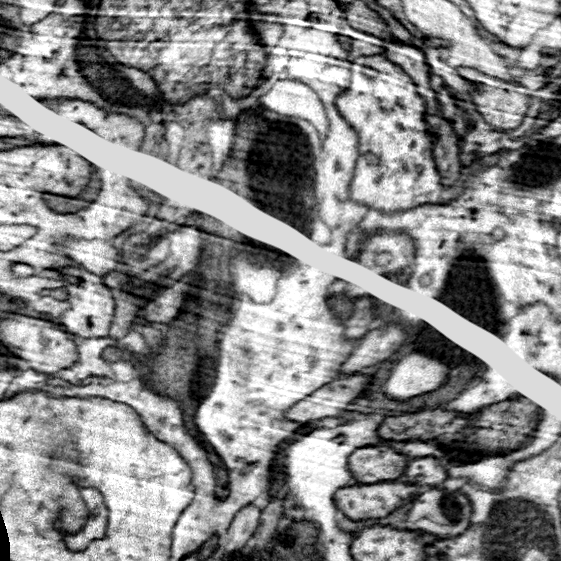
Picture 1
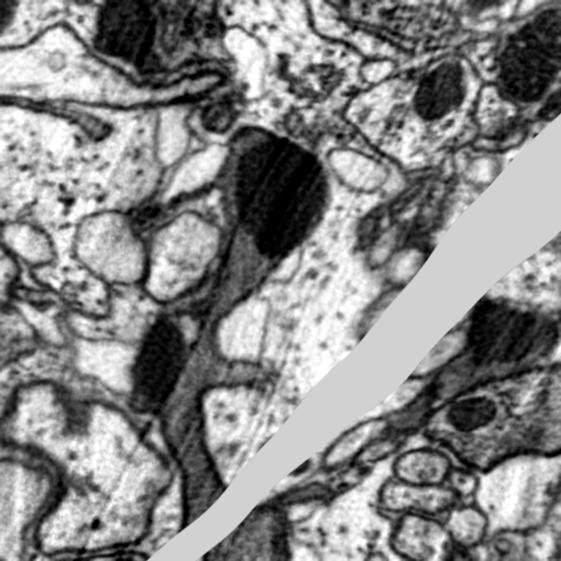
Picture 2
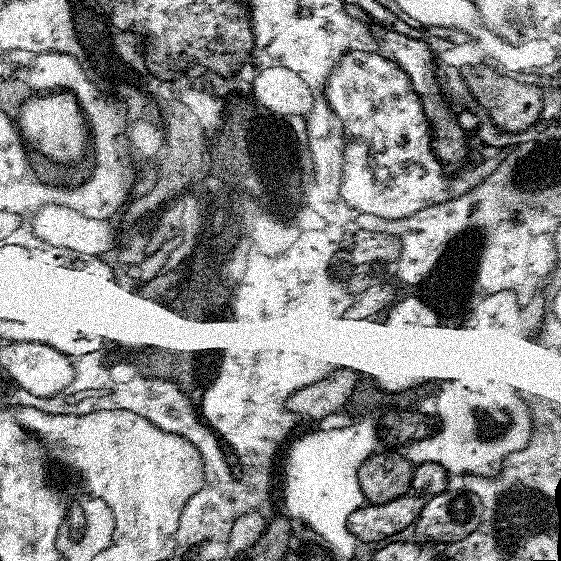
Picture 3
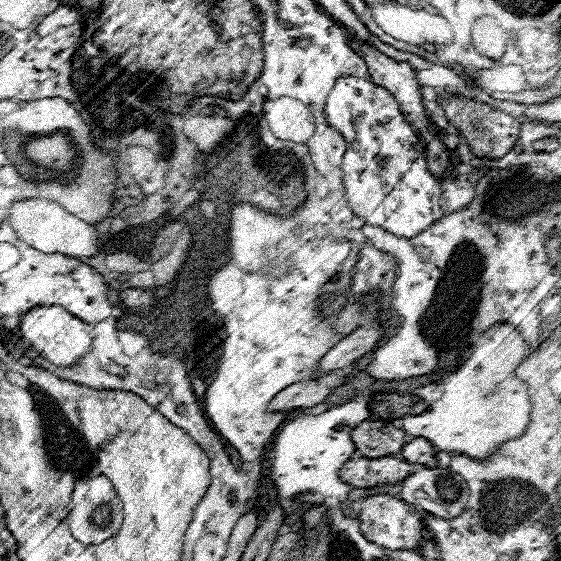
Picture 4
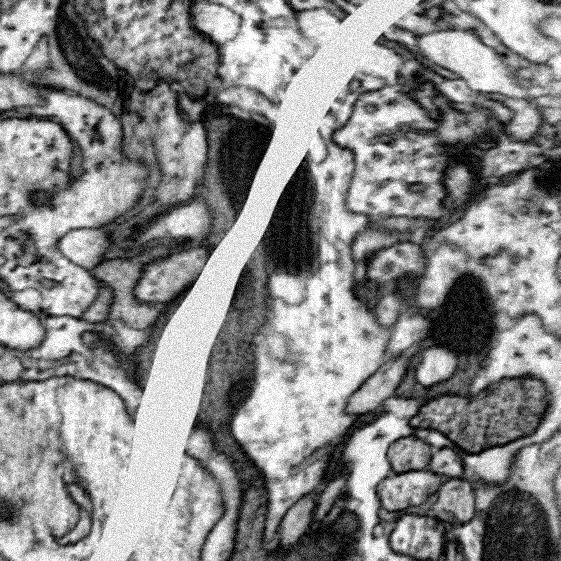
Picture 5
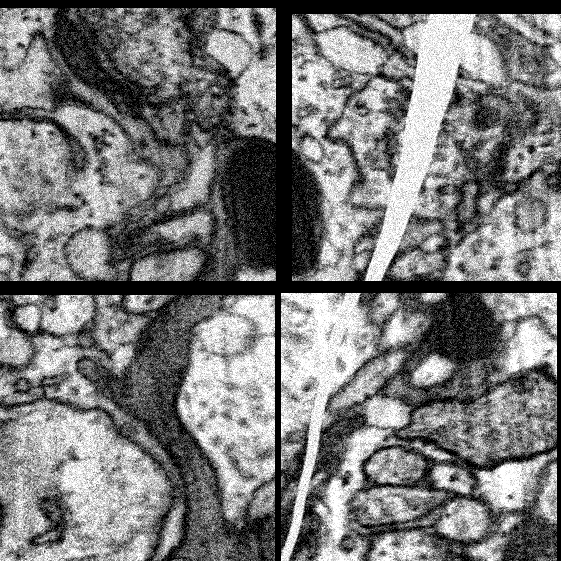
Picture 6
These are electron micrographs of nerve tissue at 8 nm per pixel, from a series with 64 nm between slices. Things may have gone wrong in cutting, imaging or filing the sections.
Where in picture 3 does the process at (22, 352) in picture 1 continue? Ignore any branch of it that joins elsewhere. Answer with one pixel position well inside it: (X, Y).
(43, 371)

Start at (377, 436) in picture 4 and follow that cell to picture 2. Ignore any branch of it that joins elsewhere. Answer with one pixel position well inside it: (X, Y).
(417, 467)

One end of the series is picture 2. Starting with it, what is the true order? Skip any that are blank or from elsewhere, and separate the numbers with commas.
2, 6, 5, 1, 3, 4

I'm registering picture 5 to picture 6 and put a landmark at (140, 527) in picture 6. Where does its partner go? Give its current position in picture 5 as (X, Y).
(184, 540)

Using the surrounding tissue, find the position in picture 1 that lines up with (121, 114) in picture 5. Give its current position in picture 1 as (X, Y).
(154, 119)

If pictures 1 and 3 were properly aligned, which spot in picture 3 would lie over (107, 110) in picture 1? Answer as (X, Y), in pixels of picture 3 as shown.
(100, 74)

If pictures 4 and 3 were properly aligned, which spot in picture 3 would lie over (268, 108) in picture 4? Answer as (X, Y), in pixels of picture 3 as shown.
(256, 80)

